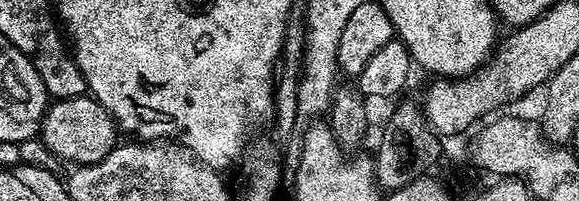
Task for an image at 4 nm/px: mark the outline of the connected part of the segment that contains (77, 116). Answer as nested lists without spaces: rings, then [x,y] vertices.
[[[90,94],[73,97],[72,99],[56,99],[48,106],[47,112],[43,114],[41,140],[49,152],[55,154],[57,158],[67,165],[82,165],[101,161],[116,147],[120,139],[121,132],[115,126],[114,117],[96,99],[92,99]]]

